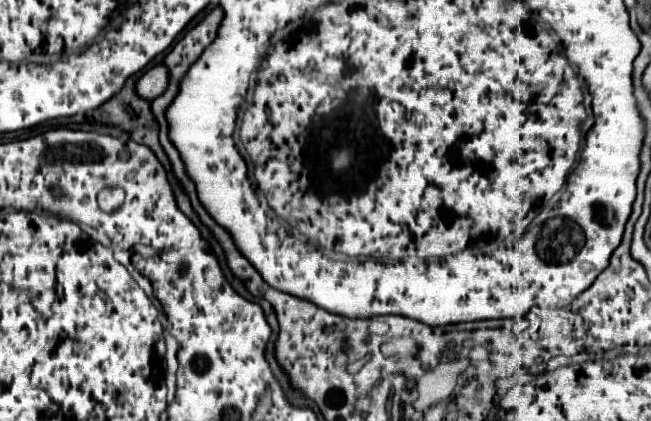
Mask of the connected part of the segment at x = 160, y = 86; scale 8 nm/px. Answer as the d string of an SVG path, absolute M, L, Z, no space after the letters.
M159 64L159 66L153 66L149 68L137 82L137 94L147 98L147 100L155 100L157 96L161 96L167 86L169 86L169 68L165 64Z

